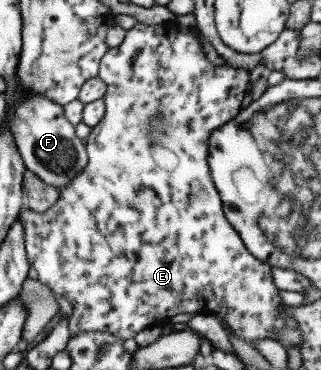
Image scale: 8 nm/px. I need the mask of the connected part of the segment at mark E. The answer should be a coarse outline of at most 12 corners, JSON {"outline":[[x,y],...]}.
{"outline":[[136,21],[87,164],[39,214],[68,334],[175,314],[300,346],[208,136],[248,71]]}

